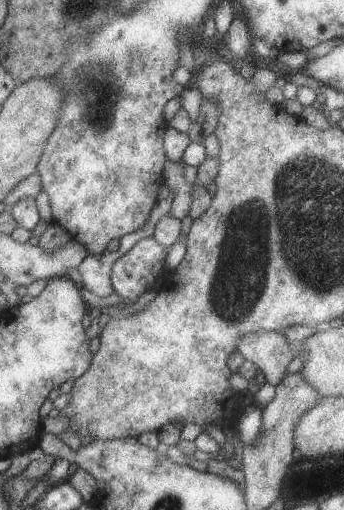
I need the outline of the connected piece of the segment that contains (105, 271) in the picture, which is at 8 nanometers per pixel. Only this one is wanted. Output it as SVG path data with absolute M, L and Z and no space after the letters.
M119 250L103 252L102 254L89 254L77 268L81 276L81 287L99 297L107 297L116 293L112 284L112 269L115 262L121 257Z

